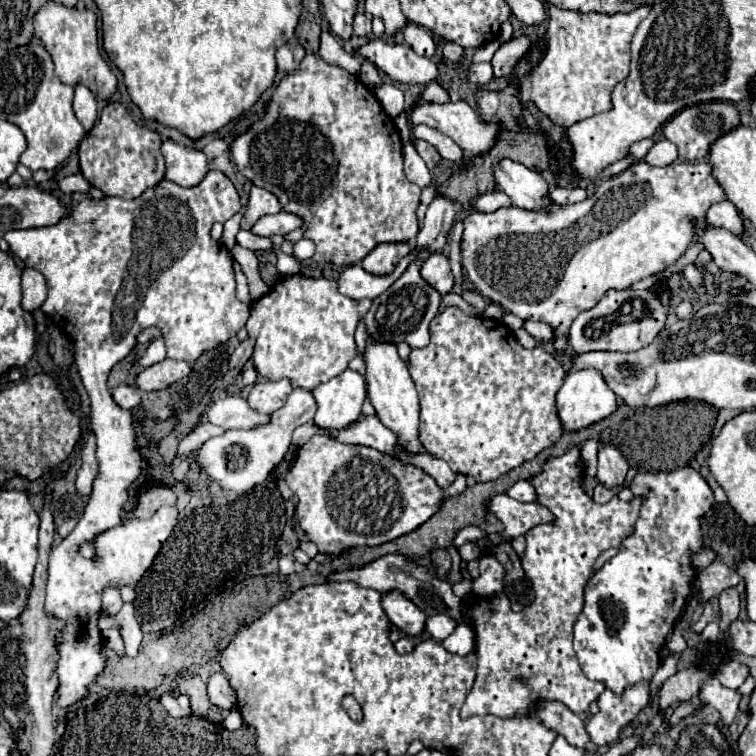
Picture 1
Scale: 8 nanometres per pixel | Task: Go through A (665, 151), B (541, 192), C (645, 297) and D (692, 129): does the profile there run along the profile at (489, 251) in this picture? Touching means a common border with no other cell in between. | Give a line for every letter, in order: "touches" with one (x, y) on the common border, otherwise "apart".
A: touches (658, 165)
B: touches (531, 209)
C: touches (592, 307)
D: touches (692, 161)

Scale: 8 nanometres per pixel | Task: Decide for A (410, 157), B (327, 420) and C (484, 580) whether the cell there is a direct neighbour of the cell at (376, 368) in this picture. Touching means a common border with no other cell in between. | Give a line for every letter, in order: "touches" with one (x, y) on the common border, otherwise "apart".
A: apart
B: touches (365, 385)
C: apart

